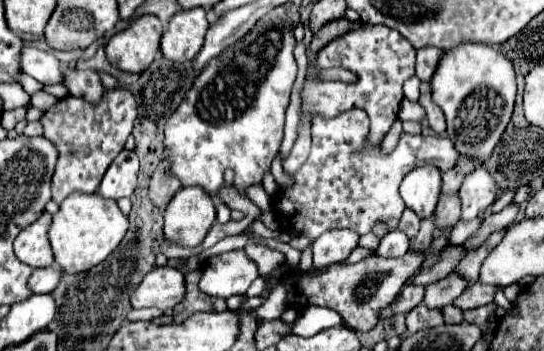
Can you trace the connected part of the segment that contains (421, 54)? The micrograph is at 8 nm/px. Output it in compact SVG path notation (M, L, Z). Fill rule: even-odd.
M420 48L416 50L416 76L420 80L430 80L436 72L436 64L440 60L442 50L436 48Z

